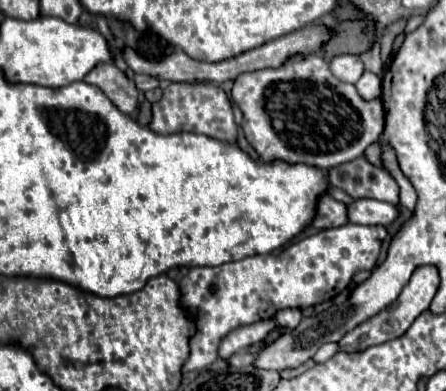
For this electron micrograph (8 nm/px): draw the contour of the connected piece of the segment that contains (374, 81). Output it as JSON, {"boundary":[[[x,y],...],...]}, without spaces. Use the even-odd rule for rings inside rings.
{"boundary":[[[365,71],[355,85],[357,85],[361,97],[365,97],[365,99],[381,97],[381,79],[371,71]]]}

